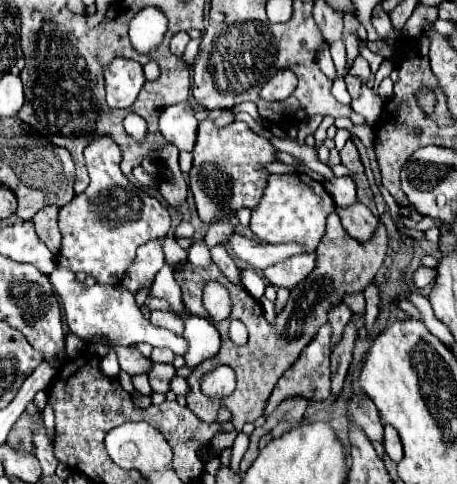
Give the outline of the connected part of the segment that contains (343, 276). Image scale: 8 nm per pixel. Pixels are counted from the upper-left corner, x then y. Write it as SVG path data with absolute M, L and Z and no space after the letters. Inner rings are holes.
M331 213L327 218L326 235L316 249L314 271L302 283L298 283L292 289L290 299L288 299L286 307L282 309L282 313L278 313L278 319L276 319L274 325L270 325L264 319L260 303L246 293L244 285L242 283L238 283L238 285L230 283L230 279L218 269L216 263L210 263L208 267L194 267L192 263L184 263L178 269L174 269L174 279L178 281L178 285L182 289L182 303L184 303L186 313L194 313L198 317L204 315L202 289L204 289L204 283L210 281L210 279L216 279L222 285L226 285L230 295L232 295L232 315L226 321L218 323L218 333L222 337L220 353L214 355L212 359L202 361L192 371L192 375L188 377L190 391L186 395L186 407L206 423L214 423L220 407L226 407L232 415L230 421L236 427L236 431L242 431L242 427L246 423L254 423L262 415L264 403L270 397L270 393L272 393L274 385L278 383L278 379L282 377L282 373L286 369L290 369L290 365L294 365L294 361L300 357L302 349L314 339L314 333L328 321L328 317L326 317L328 309L332 305L338 305L344 293L364 291L364 287L374 279L376 271L380 269L380 265L384 261L386 247L388 247L388 237L386 237L386 229L384 229L382 223L380 223L380 227L374 235L374 241L370 241L368 245L360 245L344 230L337 213ZM232 319L240 319L248 327L248 343L246 345L238 347L228 337L228 325L230 325ZM216 365L230 365L236 373L238 385L236 385L236 391L230 397L208 399L200 391L202 375L212 371Z

